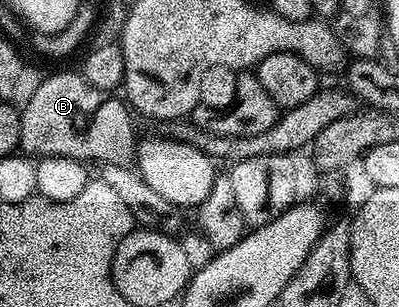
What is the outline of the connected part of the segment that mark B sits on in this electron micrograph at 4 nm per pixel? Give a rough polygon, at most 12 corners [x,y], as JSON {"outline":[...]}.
{"outline":[[51,75],[21,107],[19,151],[132,162],[118,94]]}

